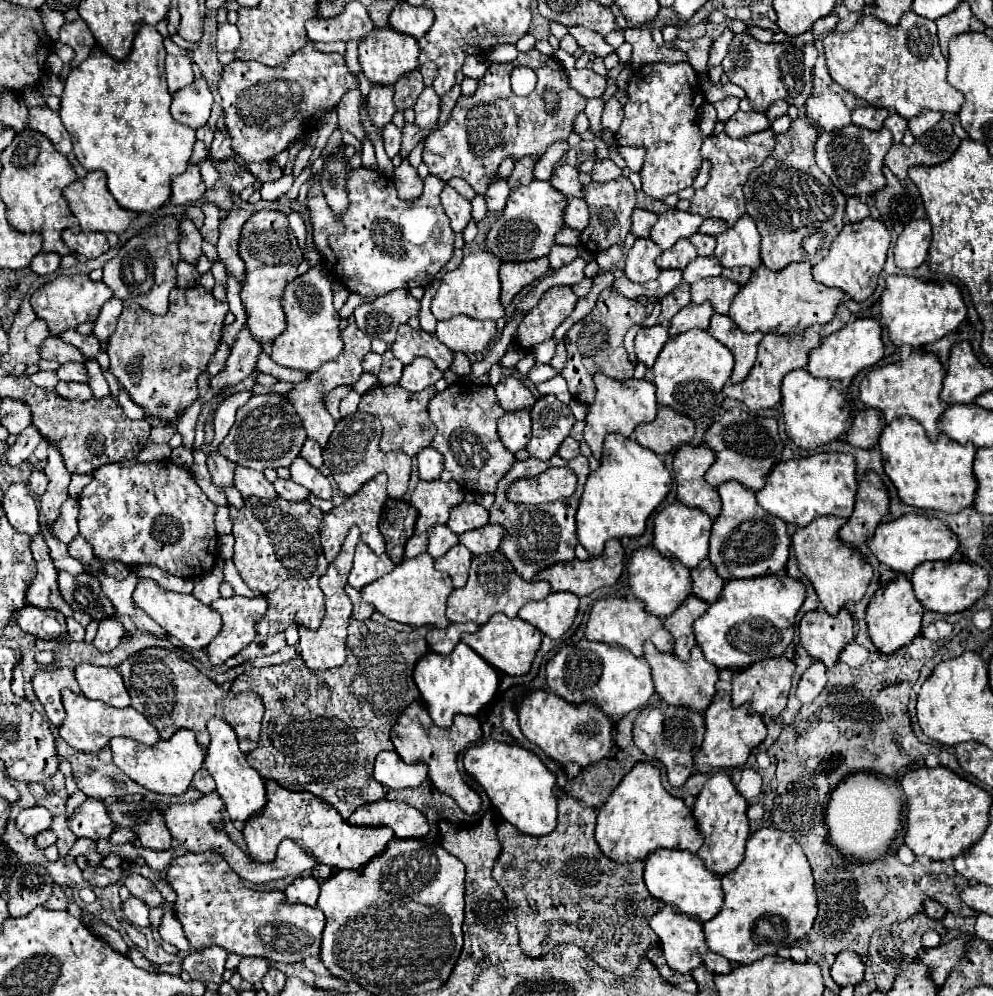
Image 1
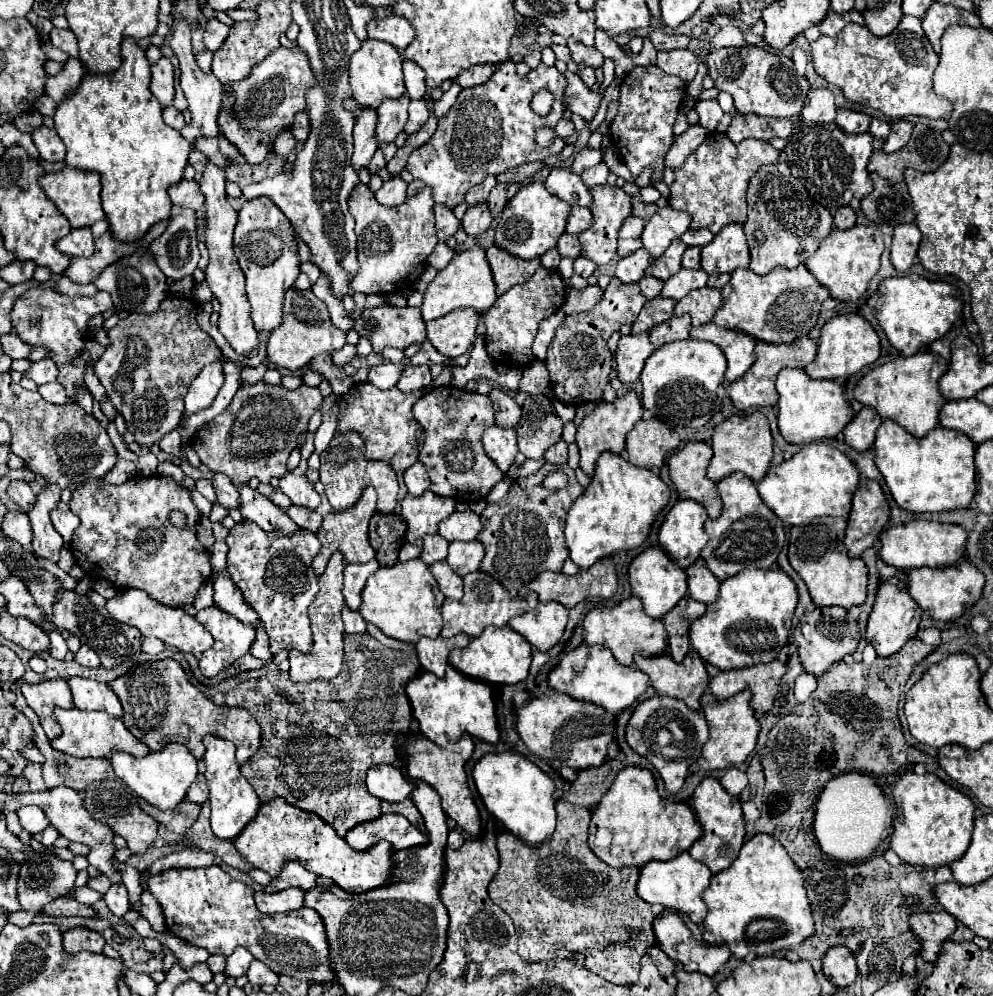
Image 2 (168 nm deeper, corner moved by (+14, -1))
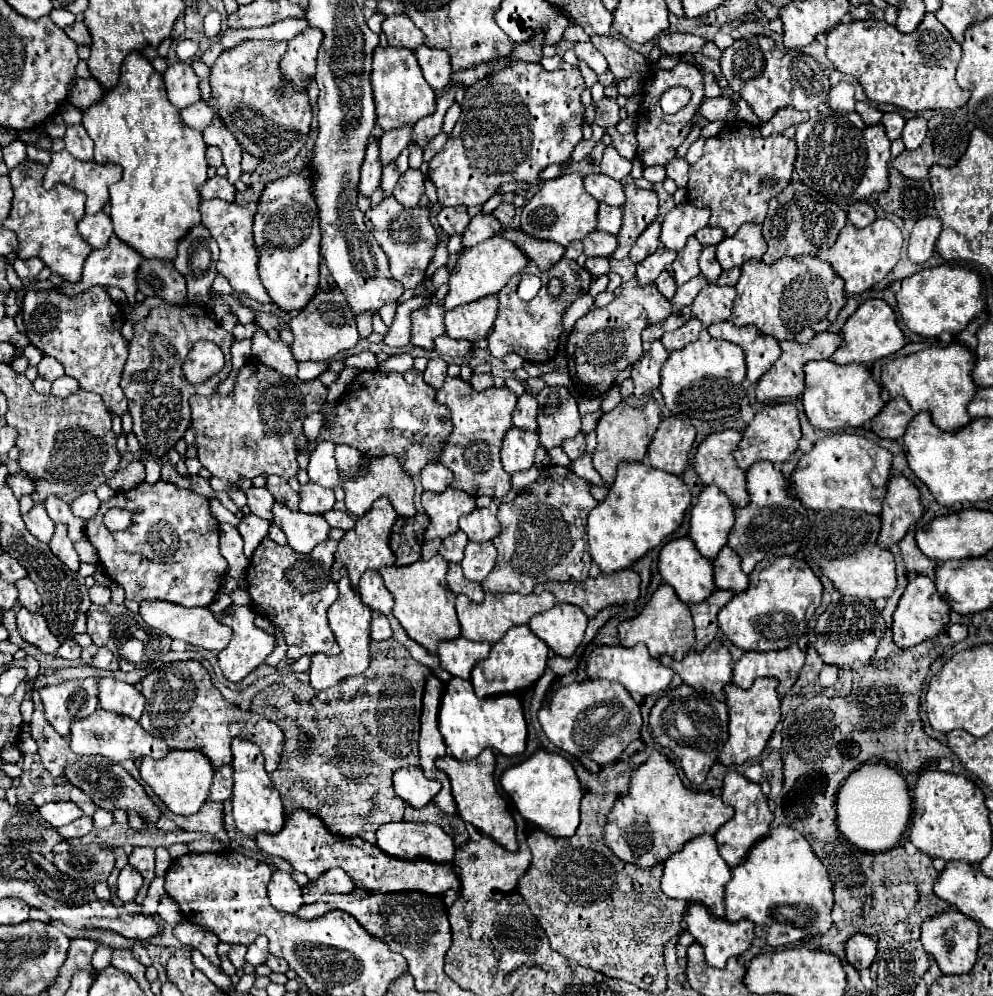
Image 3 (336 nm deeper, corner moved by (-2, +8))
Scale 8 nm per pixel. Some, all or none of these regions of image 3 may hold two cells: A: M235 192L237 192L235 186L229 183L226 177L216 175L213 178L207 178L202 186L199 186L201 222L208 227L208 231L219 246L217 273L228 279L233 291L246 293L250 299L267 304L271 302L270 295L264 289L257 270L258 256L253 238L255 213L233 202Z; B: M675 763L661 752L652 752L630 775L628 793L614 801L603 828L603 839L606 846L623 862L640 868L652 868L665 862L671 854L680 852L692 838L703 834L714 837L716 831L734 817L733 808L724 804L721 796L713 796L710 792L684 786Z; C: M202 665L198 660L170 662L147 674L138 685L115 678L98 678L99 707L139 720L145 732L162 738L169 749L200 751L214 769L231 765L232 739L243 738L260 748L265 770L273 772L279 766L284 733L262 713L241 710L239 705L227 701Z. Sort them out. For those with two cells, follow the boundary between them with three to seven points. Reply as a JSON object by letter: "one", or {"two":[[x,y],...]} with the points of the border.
{"A":{"two":[[201,200],[218,198],[232,202]]},"B":"one","C":{"two":[[138,685],[144,699],[144,709],[139,719]]}}

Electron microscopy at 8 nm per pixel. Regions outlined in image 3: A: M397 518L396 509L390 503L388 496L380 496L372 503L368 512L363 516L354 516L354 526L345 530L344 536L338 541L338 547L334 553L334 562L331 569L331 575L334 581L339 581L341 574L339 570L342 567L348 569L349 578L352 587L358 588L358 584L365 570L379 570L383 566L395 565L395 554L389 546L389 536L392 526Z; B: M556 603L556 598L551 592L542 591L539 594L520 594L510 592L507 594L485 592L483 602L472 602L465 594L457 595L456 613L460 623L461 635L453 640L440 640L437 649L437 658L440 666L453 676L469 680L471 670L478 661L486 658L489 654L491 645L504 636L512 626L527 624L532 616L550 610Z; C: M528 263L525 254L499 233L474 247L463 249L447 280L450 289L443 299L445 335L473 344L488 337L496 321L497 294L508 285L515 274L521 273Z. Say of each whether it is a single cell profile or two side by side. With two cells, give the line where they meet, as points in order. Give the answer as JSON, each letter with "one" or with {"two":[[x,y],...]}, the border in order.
{"A":"one","B":{"two":[[460,635],[470,639],[487,641],[491,644]]},"C":{"two":[[496,295],[488,294],[445,311]]}}

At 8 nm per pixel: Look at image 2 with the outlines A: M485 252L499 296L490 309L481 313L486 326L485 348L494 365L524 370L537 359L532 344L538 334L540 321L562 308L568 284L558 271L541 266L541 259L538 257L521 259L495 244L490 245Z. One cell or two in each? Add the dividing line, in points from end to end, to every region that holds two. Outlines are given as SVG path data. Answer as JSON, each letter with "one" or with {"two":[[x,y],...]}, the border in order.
{"A":{"two":[[540,265],[529,279],[511,286],[499,296]]}}

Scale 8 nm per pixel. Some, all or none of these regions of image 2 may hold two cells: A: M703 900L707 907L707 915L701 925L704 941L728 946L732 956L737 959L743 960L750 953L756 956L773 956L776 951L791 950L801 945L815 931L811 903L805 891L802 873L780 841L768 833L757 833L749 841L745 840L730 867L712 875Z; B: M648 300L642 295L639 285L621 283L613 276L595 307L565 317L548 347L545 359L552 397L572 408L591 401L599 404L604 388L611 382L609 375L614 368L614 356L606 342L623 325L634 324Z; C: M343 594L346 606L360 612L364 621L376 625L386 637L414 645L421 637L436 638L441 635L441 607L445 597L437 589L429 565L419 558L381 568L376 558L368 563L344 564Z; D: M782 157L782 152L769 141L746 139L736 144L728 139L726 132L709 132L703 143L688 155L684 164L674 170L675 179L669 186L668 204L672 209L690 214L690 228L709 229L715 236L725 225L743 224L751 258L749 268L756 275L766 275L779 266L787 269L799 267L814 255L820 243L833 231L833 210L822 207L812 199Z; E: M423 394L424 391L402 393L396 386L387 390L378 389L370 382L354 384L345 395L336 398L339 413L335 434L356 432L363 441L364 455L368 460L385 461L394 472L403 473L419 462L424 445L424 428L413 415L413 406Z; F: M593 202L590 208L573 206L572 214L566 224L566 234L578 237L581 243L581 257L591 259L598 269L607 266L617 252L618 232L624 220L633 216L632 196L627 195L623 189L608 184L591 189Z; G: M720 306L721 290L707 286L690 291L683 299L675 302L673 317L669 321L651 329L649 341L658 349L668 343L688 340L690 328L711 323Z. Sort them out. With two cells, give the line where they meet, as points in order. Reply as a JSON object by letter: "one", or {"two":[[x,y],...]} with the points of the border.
{"A":"one","B":"one","C":{"two":[[379,568],[365,581],[360,594],[361,603],[359,611]]},"D":{"two":[[782,158],[775,163],[765,164],[750,179],[746,189],[746,217],[743,224]]},"E":"one","F":{"two":[[590,208],[592,223],[576,235]]},"G":{"two":[[673,316],[687,314],[693,325]]}}

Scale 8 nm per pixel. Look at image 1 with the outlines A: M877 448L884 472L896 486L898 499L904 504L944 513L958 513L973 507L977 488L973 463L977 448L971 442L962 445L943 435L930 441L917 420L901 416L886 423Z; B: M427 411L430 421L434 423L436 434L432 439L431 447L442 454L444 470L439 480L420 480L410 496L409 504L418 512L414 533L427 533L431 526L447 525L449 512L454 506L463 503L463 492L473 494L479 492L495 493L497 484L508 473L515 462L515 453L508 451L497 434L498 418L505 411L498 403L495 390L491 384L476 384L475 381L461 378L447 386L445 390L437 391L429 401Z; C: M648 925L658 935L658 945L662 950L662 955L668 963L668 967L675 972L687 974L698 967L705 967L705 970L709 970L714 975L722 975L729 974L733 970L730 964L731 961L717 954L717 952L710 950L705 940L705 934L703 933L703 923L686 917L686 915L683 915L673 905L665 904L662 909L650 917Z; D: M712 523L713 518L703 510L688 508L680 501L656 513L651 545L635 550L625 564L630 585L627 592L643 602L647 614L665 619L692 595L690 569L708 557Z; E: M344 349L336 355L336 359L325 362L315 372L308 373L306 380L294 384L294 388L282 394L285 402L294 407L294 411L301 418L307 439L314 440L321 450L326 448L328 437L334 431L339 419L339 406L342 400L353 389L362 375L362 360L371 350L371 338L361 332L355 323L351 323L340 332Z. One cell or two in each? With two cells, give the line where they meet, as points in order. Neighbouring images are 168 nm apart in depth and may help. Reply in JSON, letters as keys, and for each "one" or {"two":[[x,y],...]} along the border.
{"A":"one","B":{"two":[[439,480],[455,481],[463,491]]},"C":"one","D":{"two":[[651,544],[669,559],[678,559],[689,569]]},"E":{"two":[[352,385],[342,384],[334,387],[324,396],[325,407],[336,419]]}}

